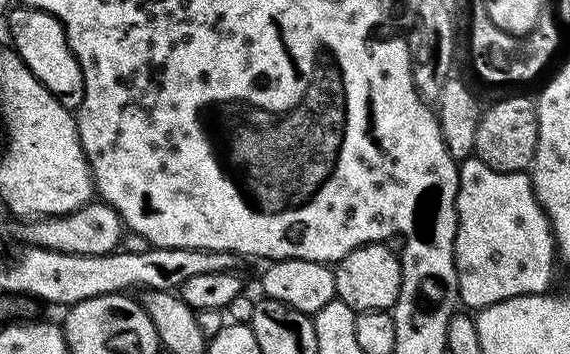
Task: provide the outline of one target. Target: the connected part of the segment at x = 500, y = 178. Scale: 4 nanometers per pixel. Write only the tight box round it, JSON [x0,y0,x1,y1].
[454,157,554,309]

